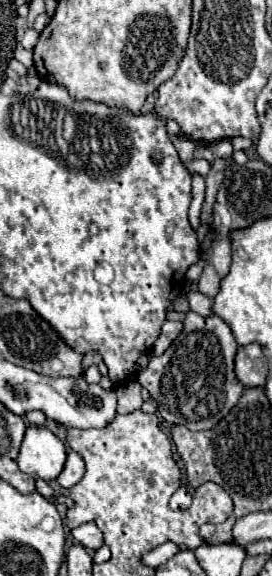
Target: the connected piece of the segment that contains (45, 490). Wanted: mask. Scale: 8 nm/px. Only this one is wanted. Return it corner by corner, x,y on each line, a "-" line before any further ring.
37,480
37,492
41,494
41,496
45,496
47,500
51,500
51,502
63,502
63,504
67,504
67,496
57,496
55,494
55,490
45,482
45,480

